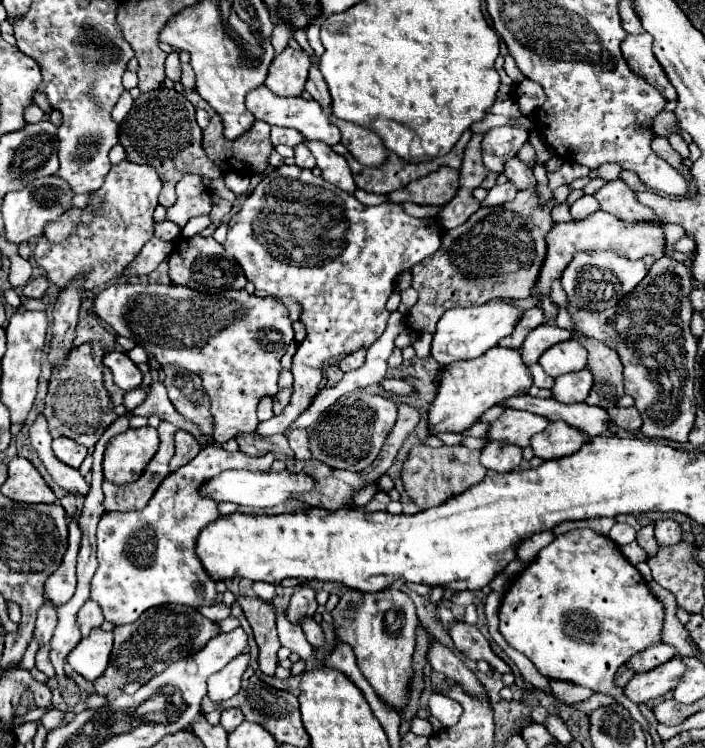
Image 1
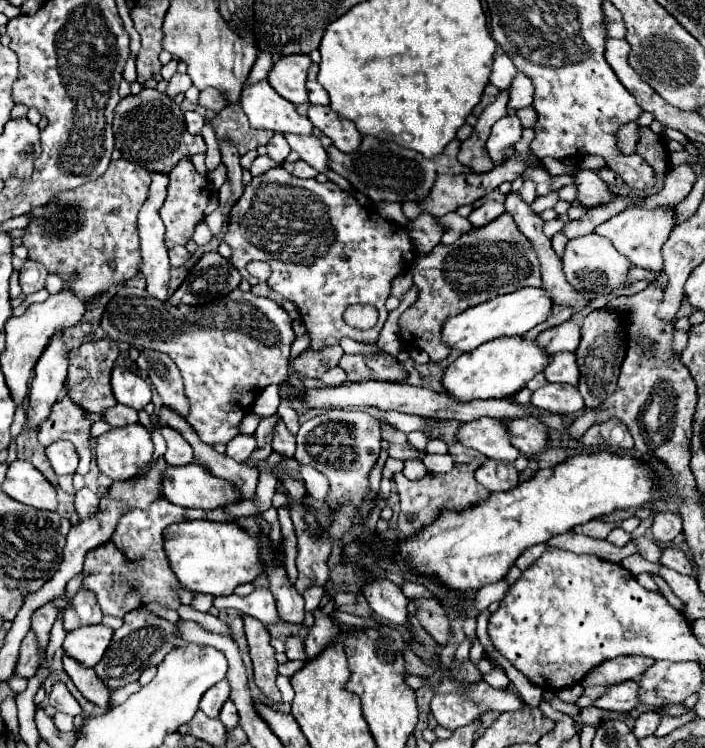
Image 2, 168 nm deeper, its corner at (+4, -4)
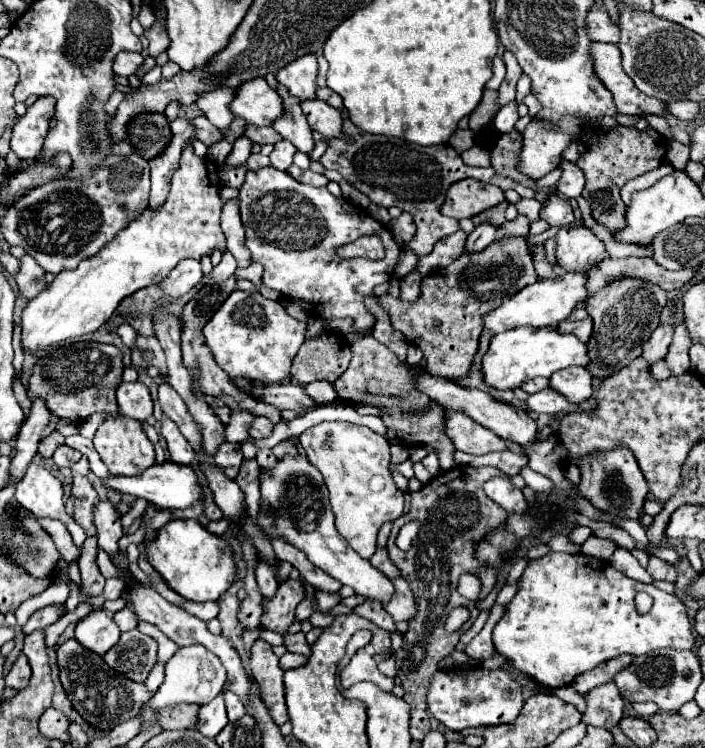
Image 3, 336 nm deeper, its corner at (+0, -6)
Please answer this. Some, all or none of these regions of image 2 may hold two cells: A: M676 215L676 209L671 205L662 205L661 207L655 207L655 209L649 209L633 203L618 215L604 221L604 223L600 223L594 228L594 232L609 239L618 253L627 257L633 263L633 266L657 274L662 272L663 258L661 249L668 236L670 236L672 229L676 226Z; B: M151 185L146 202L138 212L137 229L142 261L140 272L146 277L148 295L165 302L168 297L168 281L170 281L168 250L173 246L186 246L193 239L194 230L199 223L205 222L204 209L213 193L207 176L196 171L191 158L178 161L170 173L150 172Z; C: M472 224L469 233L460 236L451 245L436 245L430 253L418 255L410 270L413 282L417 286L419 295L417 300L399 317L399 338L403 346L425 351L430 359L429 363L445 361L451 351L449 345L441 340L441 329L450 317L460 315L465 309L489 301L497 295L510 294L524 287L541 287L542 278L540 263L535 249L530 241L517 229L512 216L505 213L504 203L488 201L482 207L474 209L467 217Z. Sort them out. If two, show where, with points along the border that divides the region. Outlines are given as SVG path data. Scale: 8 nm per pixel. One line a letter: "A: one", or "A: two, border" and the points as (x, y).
A: one
B: two, border (167, 174), (166, 196), (161, 204), (159, 213), (164, 226), (163, 244), (169, 249)
C: two, border (504, 212), (486, 224), (472, 228)

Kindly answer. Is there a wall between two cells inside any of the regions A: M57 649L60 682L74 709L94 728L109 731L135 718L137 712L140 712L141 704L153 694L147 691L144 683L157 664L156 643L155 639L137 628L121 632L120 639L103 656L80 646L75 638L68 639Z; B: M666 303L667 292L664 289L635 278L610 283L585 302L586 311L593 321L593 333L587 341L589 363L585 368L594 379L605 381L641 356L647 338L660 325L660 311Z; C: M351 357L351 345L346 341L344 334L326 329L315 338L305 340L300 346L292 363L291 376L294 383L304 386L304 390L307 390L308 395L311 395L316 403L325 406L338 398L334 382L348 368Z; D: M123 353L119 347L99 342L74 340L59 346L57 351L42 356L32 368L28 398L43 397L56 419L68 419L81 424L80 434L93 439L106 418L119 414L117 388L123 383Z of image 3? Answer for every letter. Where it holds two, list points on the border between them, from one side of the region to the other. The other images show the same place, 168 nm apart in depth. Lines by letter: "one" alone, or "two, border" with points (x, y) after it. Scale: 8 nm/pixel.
A: two, border (103, 656), (103, 661), (109, 667), (125, 677), (143, 684)
B: one
C: two, border (333, 382), (326, 379), (317, 379), (308, 382), (305, 386)
D: two, border (111, 415), (105, 411), (95, 412), (80, 423)

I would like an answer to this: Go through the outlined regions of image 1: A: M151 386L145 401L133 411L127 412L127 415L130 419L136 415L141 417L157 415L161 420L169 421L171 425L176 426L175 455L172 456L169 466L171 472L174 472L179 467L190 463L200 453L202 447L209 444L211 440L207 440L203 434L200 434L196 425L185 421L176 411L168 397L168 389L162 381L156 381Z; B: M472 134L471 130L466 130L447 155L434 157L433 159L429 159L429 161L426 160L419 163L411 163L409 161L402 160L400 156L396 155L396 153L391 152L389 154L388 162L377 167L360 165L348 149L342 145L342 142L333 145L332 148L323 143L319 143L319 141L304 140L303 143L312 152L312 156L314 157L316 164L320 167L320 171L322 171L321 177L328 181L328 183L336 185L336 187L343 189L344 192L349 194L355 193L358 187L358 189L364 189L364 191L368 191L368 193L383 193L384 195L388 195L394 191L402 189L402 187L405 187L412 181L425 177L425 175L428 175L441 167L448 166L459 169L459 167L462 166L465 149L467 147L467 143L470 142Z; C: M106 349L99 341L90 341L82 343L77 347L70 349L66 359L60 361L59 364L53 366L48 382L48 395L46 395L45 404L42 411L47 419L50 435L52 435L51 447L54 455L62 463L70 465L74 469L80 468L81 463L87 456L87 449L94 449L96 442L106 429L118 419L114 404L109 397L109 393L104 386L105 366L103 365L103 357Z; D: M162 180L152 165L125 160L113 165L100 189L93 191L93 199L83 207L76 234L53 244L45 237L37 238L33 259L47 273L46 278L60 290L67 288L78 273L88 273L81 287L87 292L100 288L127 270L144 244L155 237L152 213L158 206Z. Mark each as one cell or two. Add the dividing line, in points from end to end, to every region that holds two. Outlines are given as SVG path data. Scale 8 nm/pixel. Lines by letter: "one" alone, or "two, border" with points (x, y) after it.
A: two, border (177, 429), (187, 430), (203, 445)
B: two, border (330, 148), (347, 163), (356, 188)
C: two, border (53, 438), (67, 436), (87, 448)
D: one

